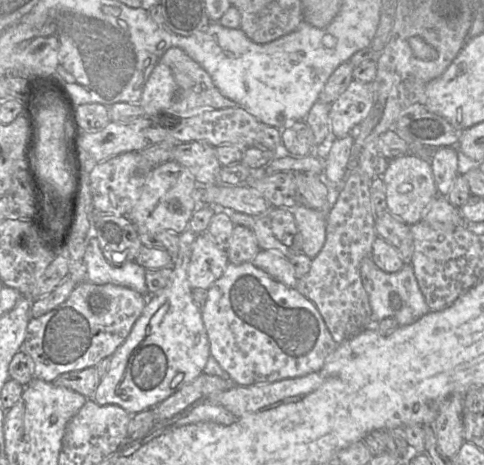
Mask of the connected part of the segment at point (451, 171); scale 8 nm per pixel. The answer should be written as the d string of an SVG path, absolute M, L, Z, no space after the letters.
M440 147L435 149L429 160L437 191L446 196L460 173L460 159L457 147Z

